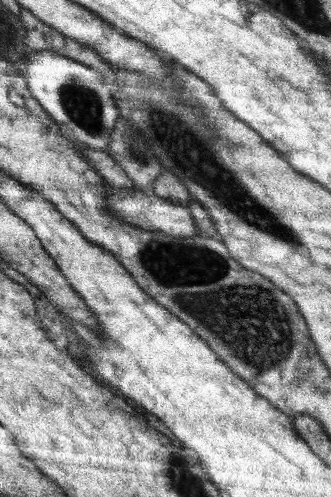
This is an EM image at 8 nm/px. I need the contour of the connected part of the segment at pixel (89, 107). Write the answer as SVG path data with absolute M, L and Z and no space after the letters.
M42 50L26 54L21 68L24 77L27 77L32 97L35 97L56 121L65 125L70 135L92 149L107 151L112 130L120 115L111 85L103 80L99 70L58 53Z

